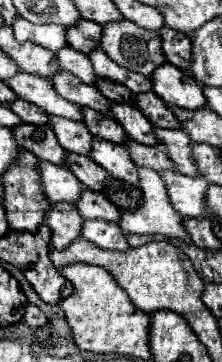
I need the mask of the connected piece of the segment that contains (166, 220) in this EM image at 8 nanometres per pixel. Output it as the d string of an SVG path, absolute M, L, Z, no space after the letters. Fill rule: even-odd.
M140 168L140 190L142 190L142 204L138 206L136 212L124 212L122 220L118 222L124 234L162 234L164 238L176 238L186 244L192 244L190 234L184 230L184 218L172 208L170 196L166 192L166 184L162 176L154 170Z

